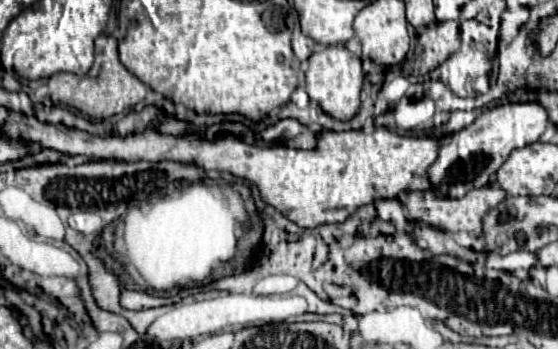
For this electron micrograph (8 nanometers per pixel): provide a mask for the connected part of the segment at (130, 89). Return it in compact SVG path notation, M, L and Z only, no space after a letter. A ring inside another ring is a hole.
M100 35L94 41L95 59L92 69L86 75L72 75L72 73L56 73L48 79L48 95L54 105L74 107L88 117L106 119L118 115L136 103L144 101L148 87L134 77L118 59L118 43L114 37Z

